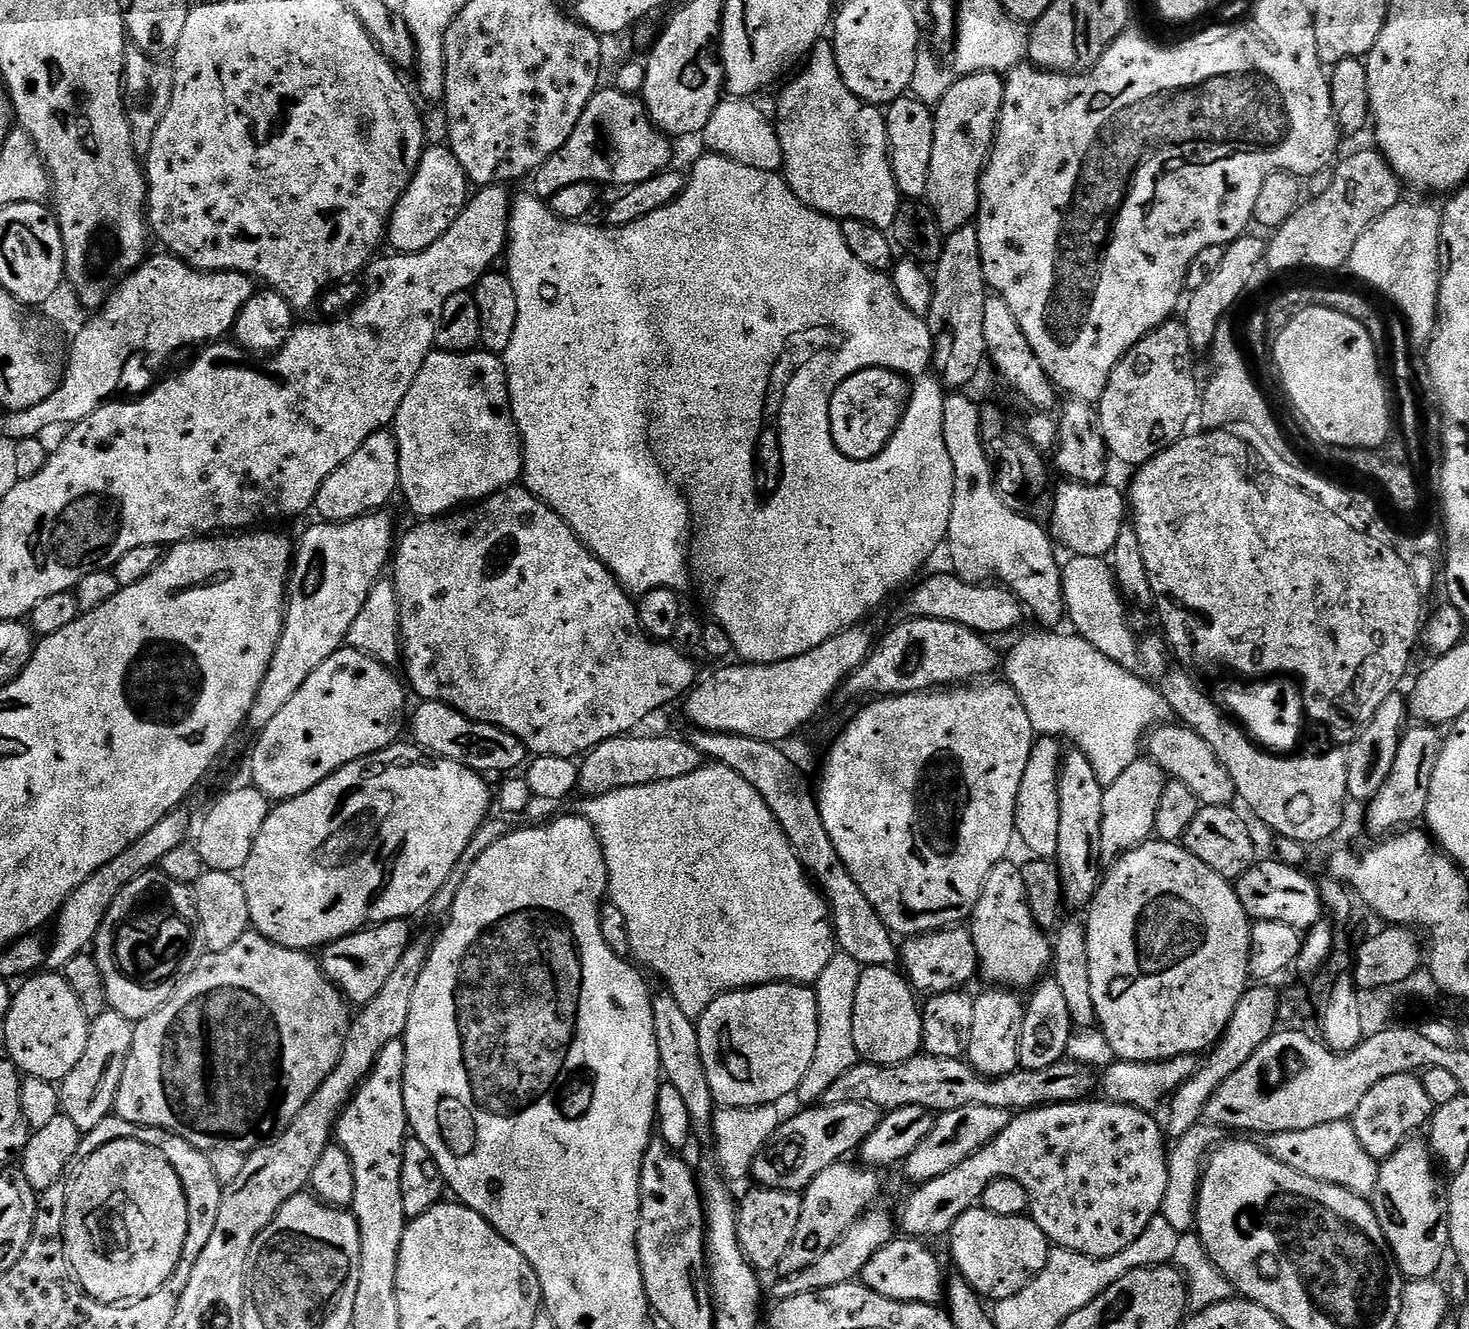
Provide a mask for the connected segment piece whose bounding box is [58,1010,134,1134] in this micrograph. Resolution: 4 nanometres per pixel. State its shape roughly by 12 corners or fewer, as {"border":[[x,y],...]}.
{"border":[[90,1021],[82,1059],[58,1084],[81,1134],[113,1115],[134,1024]]}

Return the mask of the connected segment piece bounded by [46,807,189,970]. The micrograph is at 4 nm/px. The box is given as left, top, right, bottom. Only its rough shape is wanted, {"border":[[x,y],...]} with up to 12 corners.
{"border":[[179,807],[61,906],[46,961],[93,947],[114,898],[189,839]]}

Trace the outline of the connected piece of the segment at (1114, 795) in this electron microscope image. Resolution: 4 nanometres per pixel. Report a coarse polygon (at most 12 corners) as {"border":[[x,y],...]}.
{"border":[[1137,758],[1104,790],[1100,855],[1153,839],[1164,772]]}

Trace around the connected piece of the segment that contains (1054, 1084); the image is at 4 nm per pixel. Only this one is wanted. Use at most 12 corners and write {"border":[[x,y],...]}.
{"border":[[967,1059],[859,1062],[824,1104],[1019,1114],[1083,1100],[1091,1067],[984,1076]]}

